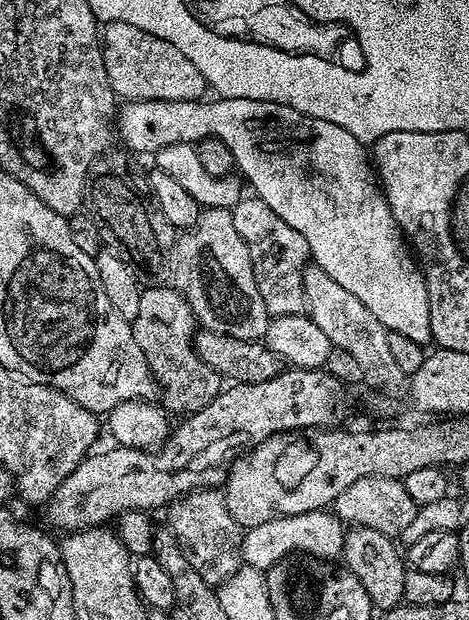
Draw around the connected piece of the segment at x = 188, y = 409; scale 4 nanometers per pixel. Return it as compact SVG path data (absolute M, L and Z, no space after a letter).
M151 285L143 291L141 309L137 309L137 317L131 323L133 333L137 337L137 345L141 345L141 353L145 353L145 361L155 378L158 394L163 394L162 406L168 412L176 411L179 417L186 417L193 411L199 411L221 390L221 376L195 351L193 342L197 324L191 306L185 297L171 285Z

